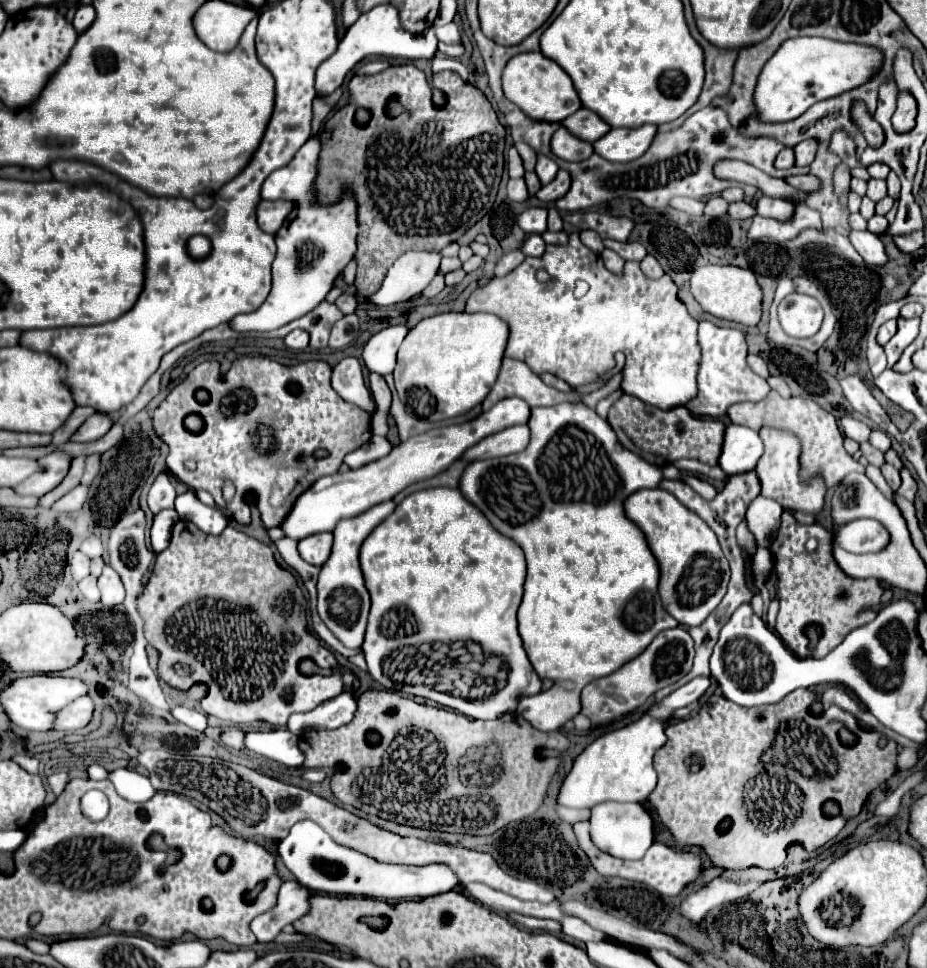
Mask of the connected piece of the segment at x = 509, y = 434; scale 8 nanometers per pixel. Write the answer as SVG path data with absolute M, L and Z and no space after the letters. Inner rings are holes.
M511 426L489 438L483 438L479 444L469 448L469 452L463 452L461 460L475 462L485 458L499 458L521 452L527 444L529 444L529 426Z

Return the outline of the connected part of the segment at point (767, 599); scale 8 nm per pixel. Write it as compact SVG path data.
M759 547L751 558L750 568L754 575L754 585L759 590L764 601L765 610L767 610L771 602L771 596L761 578L761 574L773 568L773 556L771 556L770 550L768 548Z

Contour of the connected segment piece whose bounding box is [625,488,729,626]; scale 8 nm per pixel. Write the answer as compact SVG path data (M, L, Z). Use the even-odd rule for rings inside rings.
M661 488L637 490L625 500L625 516L645 534L659 562L659 598L663 608L683 626L699 626L727 592L729 564L713 530L671 492Z

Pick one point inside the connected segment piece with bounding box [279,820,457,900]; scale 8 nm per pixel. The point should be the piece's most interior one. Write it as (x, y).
(316, 861)

